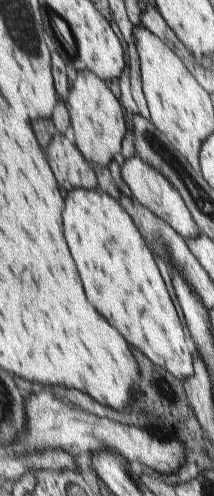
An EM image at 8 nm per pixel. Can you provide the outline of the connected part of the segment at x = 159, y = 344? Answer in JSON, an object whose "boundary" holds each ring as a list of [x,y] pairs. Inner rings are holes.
{"boundary":[[[100,189],[68,191],[66,239],[70,239],[70,247],[74,247],[74,259],[78,259],[78,271],[82,271],[82,283],[86,283],[90,299],[102,307],[102,315],[114,319],[122,331],[126,327],[130,345],[134,343],[134,347],[142,349],[152,364],[184,382],[192,377],[192,353],[186,345],[180,315],[156,267],[152,251],[146,247],[146,241],[119,200]]]}

